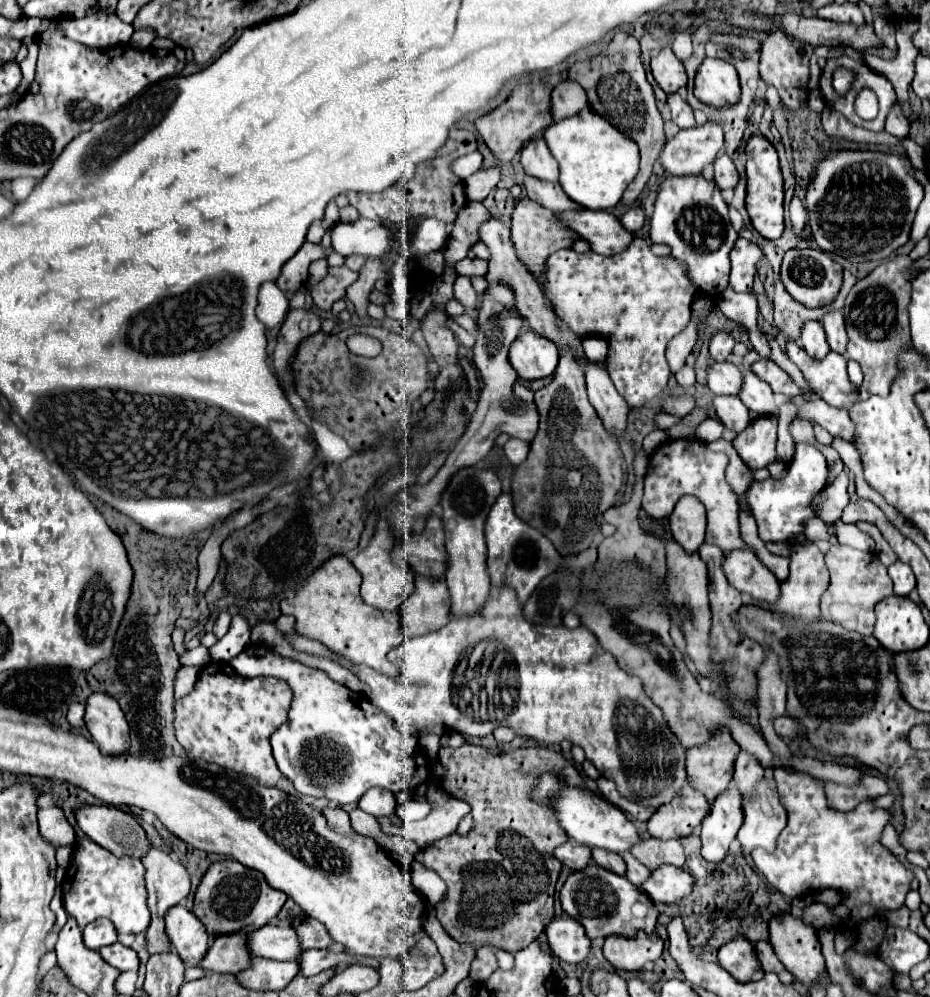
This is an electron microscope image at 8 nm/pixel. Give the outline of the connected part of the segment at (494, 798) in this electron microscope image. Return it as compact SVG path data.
M464 743L458 749L442 747L438 757L442 767L446 769L442 777L442 787L446 791L454 791L454 797L468 803L474 817L474 829L466 837L452 833L450 837L432 843L416 855L416 861L420 861L426 869L436 871L448 887L446 897L440 903L436 903L438 921L442 923L444 931L460 943L476 947L490 945L496 949L504 949L508 953L516 953L528 947L532 941L536 941L538 935L546 929L548 921L552 921L554 917L554 889L562 869L560 861L556 861L554 857L554 849L568 841L568 835L564 833L564 829L560 829L552 809L540 805L538 801L532 801L536 777L544 771L552 771L566 787L578 787L584 791L590 789L582 781L576 767L570 761L566 761L562 753L548 747L528 747L492 755L478 745Z

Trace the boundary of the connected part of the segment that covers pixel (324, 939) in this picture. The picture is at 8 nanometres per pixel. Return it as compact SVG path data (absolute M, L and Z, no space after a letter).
M300 915L300 917L294 917L292 921L292 927L296 929L298 937L300 937L300 943L304 947L316 947L316 949L326 949L328 943L332 941L328 931L324 929L324 925L312 917L306 917L306 915Z

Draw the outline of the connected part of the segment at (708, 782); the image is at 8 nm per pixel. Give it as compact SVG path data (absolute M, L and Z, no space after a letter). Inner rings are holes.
M716 731L708 743L688 749L686 771L690 787L700 791L706 801L712 803L730 787L738 753L740 747L728 731Z

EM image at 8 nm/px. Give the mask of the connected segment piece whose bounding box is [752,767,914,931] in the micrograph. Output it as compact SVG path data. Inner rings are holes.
M782 767L774 769L774 779L778 783L778 793L784 809L788 811L788 825L778 837L778 847L774 853L754 851L752 859L756 869L766 877L766 881L786 897L798 897L800 893L808 891L814 893L818 889L836 889L842 893L842 903L838 903L834 911L841 919L844 929L854 931L864 919L874 917L878 911L894 911L904 905L906 893L910 891L910 881L914 873L906 869L882 843L880 833L884 825L888 825L890 813L884 809L876 809L872 803L860 803L850 813L834 811L826 805L824 785L806 775L806 773L788 773Z

